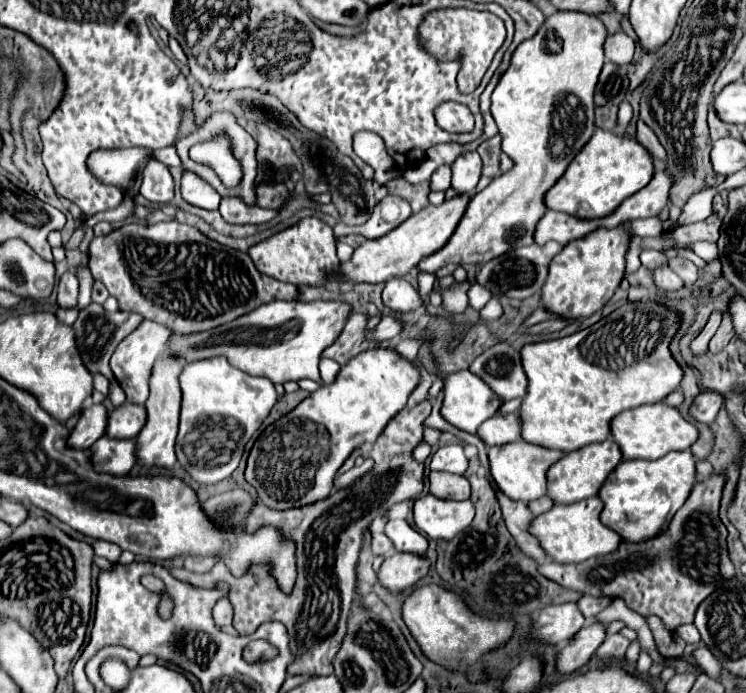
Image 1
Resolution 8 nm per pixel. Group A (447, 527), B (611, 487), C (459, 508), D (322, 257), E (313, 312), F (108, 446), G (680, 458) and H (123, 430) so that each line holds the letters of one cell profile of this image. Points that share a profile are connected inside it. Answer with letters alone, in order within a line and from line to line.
A C
B G
D
E
F
H

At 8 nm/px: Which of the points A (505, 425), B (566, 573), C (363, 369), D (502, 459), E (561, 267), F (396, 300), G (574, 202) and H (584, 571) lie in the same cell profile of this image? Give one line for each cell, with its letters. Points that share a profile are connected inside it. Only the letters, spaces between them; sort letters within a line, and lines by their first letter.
A
B H
C
D
E
F
G

